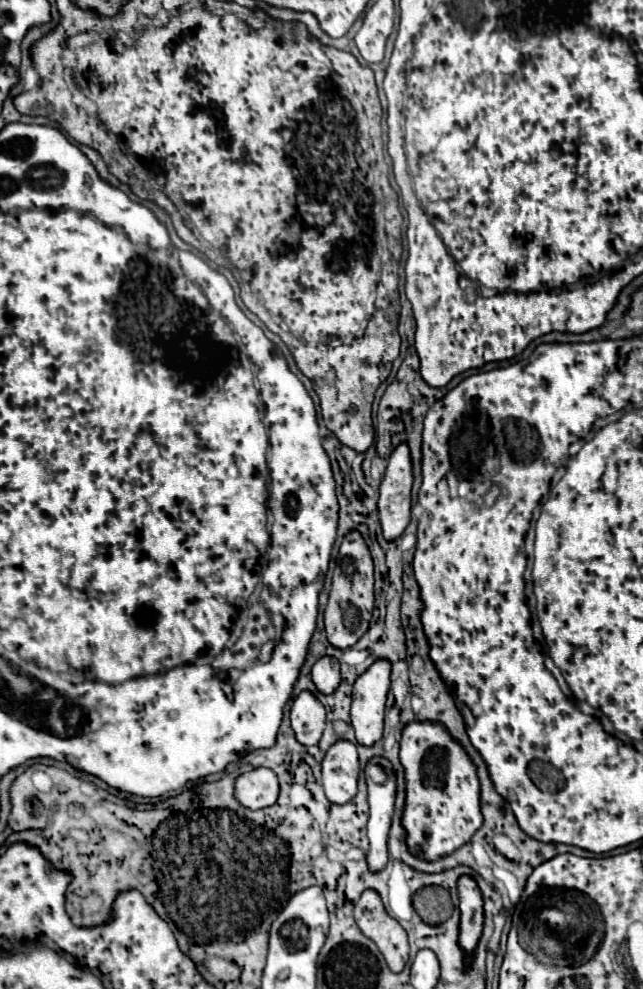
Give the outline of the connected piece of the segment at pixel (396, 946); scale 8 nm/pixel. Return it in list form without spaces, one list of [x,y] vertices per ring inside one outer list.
[[[365,891],[355,903],[355,921],[359,929],[377,943],[389,969],[401,973],[409,959],[409,943],[405,929],[387,915],[381,897],[375,891]]]

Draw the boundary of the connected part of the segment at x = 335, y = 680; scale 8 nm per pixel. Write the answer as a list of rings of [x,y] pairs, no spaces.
[[[321,657],[313,665],[313,683],[323,695],[331,695],[337,691],[341,683],[339,675],[339,661],[333,657]]]

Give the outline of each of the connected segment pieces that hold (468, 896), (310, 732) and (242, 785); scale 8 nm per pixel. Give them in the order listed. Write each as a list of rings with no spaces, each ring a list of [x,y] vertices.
[[[471,877],[459,879],[459,899],[461,899],[461,937],[459,945],[471,953],[481,937],[483,927],[483,899]]]
[[[309,691],[295,697],[291,707],[291,727],[301,745],[317,745],[325,729],[325,707]]]
[[[257,767],[243,773],[235,781],[235,797],[241,805],[249,809],[265,809],[277,803],[279,779],[267,767]]]

